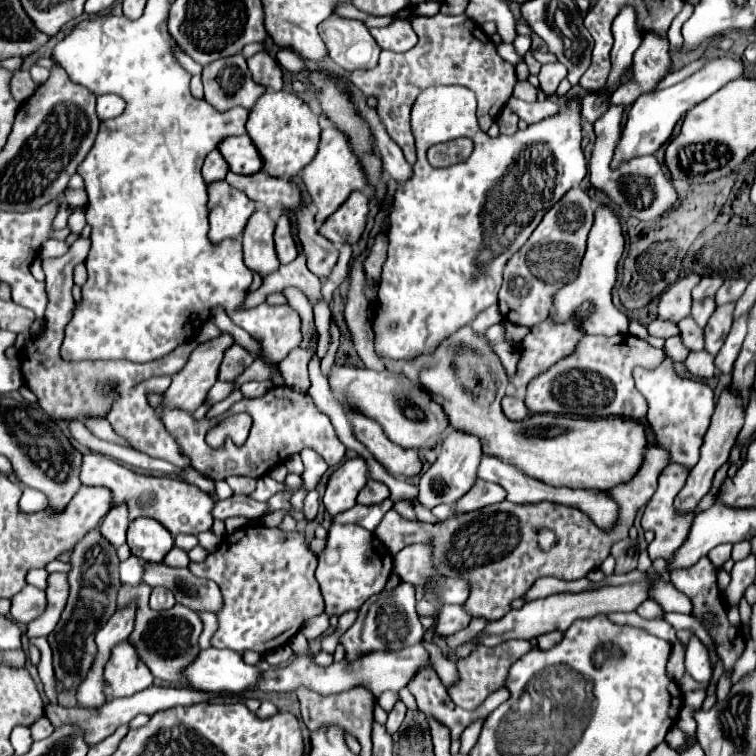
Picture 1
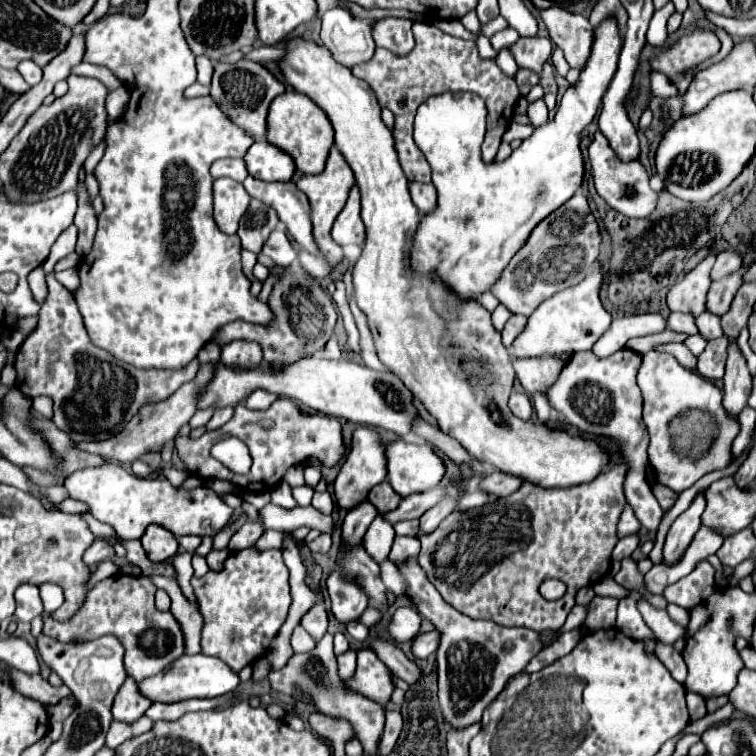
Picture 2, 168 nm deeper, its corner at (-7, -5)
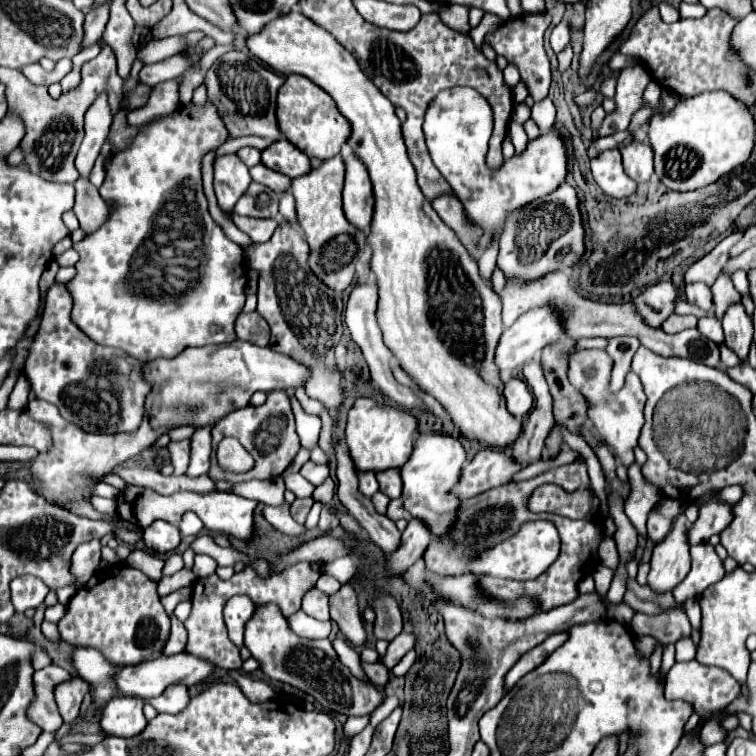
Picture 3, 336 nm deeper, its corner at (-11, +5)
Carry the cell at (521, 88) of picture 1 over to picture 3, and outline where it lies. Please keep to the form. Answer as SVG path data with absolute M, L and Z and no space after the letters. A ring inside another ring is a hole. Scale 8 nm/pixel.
M546 97L544 101L538 101L532 105L532 119L540 127L540 131L548 131L554 125L556 119L556 107L554 103Z

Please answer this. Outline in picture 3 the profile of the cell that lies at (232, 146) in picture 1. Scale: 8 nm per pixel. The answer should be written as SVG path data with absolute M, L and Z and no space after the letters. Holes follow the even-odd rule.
M278 139L262 151L262 163L268 169L276 169L278 173L288 175L290 179L300 177L310 171L310 159L306 153L296 149L288 139Z

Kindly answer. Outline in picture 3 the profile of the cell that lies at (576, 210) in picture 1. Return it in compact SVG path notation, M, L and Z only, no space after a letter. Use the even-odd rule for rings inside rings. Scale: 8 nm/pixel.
M564 183L548 197L532 201L508 217L498 253L498 269L506 275L506 279L512 277L512 281L536 281L536 277L544 277L544 273L552 273L560 269L560 265L574 267L582 261L586 253L586 231L578 205L580 199L576 189Z

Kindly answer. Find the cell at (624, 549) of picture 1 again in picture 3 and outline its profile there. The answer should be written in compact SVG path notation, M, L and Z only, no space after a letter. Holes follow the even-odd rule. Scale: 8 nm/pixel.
M674 607L670 611L662 611L658 615L642 615L636 613L630 623L632 633L636 635L652 635L662 645L676 643L680 637L688 637L692 631L692 625L686 617L686 613L680 607Z

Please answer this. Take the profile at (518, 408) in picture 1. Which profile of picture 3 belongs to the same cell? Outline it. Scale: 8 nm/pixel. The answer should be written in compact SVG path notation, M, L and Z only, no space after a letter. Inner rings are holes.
M510 379L506 381L506 387L504 387L504 397L506 397L506 405L508 405L508 411L516 417L522 417L522 415L528 415L530 409L532 409L532 403L534 403L534 397L526 385L526 381L520 381L520 379Z

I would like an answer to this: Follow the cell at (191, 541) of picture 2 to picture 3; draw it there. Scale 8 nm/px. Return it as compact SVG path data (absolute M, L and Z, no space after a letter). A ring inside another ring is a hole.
M186 513L184 517L182 517L182 521L180 521L180 533L182 535L198 535L202 529L204 529L204 525L202 525L202 521L194 515L194 513Z

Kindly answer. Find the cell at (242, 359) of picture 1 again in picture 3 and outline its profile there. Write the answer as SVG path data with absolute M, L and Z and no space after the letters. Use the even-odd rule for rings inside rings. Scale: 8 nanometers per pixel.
M254 311L248 315L238 315L236 319L236 339L254 343L258 347L266 347L270 341L268 323Z

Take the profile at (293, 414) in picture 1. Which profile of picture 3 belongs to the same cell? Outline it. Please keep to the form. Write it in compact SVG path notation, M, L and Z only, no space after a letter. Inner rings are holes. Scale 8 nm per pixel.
M272 391L272 393L268 393L266 403L260 405L260 407L248 405L244 409L234 409L232 413L228 413L228 417L220 419L214 425L212 437L214 437L214 441L212 441L214 449L218 447L218 443L224 437L236 437L242 443L242 447L254 459L254 467L250 471L246 471L246 473L232 473L232 471L224 471L218 465L216 457L212 457L210 477L212 479L228 479L232 483L242 483L242 481L252 481L252 479L276 479L278 475L284 473L284 469L292 463L292 459L300 451L300 437L296 435L290 397L284 391Z

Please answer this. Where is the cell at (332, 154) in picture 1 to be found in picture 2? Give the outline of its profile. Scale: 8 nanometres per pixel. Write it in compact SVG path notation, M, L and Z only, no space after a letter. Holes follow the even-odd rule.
M332 147L330 149L330 157L328 157L328 161L326 161L326 169L322 171L322 173L318 173L318 175L302 175L298 181L296 181L296 187L308 197L308 201L310 201L310 209L312 209L312 235L314 235L314 241L316 241L316 245L318 245L318 249L320 249L320 255L328 261L328 265L330 267L336 267L340 261L342 261L342 247L338 245L338 243L334 243L334 239L330 237L330 229L332 229L332 223L334 223L334 219L338 217L338 213L342 211L342 207L344 207L344 201L348 199L348 191L350 191L350 187L354 185L356 181L354 181L354 175L352 175L352 171L350 171L350 167L348 167L348 163L344 161L344 157L342 157L342 153L336 149L336 147Z

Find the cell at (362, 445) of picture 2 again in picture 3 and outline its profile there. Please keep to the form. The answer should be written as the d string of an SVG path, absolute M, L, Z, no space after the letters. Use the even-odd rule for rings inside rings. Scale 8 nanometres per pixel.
M366 397L356 399L354 407L348 413L348 425L346 425L346 443L350 457L356 465L356 471L380 473L384 469L402 467L412 453L414 431L416 431L416 419L410 413L382 405L376 399Z

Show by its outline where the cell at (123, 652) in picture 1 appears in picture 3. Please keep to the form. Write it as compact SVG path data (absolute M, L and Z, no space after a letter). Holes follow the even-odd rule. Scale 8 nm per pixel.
M120 695L112 699L102 717L102 729L108 731L110 735L120 735L120 737L134 737L146 727L146 719L142 713L146 701L140 701L140 697L128 697Z

